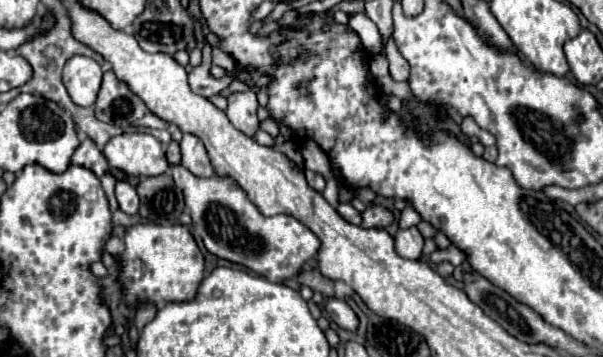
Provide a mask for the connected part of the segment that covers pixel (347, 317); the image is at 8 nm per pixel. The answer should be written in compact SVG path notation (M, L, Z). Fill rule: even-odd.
M330 298L328 300L328 306L326 306L326 312L330 314L330 318L344 330L348 332L356 332L358 328L358 316L354 314L354 310L344 302L344 300L338 300L338 298Z

